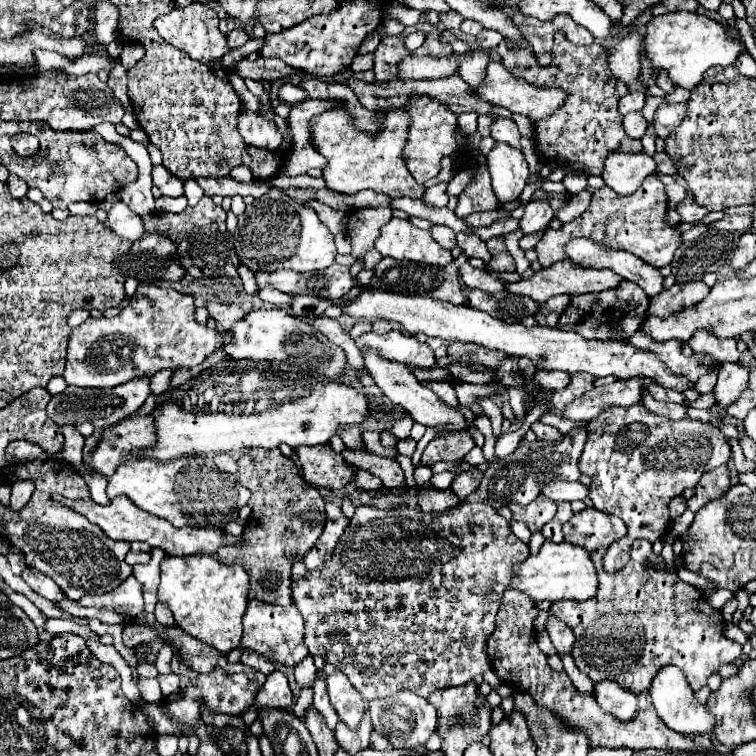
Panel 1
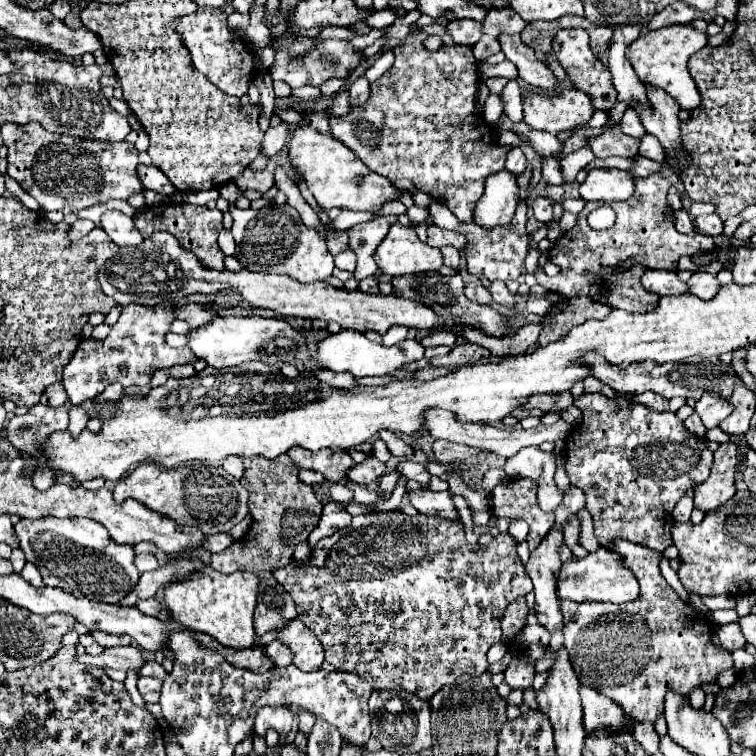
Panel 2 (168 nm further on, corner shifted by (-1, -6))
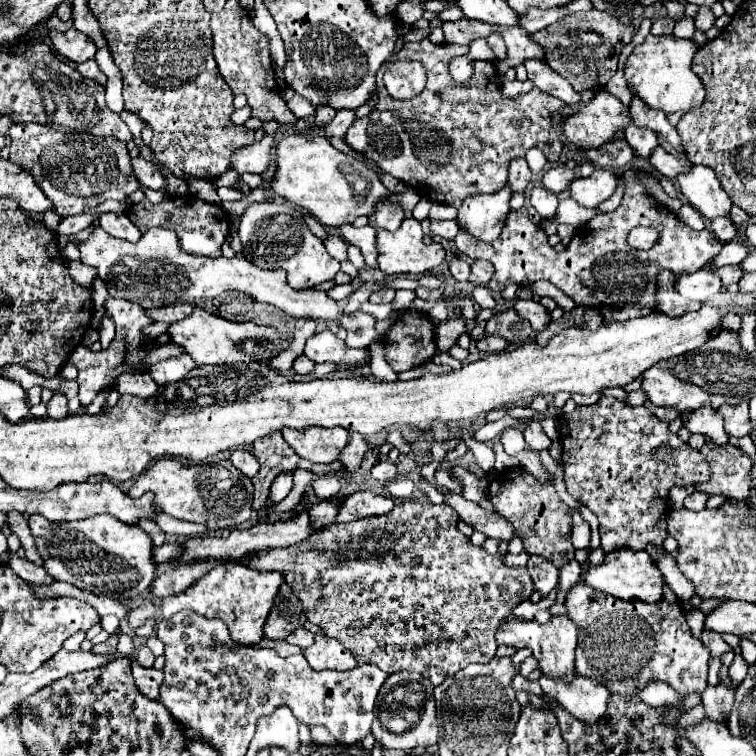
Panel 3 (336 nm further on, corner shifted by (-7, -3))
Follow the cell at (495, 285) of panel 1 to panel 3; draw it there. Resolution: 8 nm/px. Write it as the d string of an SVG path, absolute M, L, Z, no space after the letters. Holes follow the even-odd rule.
M515 297L515 303L513 303L513 309L517 311L517 315L521 319L527 319L531 323L531 327L535 331L543 331L547 327L547 323L551 321L549 313L545 311L545 307L533 299L521 299L521 297Z

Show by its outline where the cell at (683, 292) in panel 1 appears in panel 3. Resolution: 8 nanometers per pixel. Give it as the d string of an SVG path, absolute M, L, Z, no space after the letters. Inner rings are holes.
M731 265L731 267L719 267L719 269L713 269L713 273L723 281L723 285L731 285L731 283L737 283L741 279L741 269L737 265Z

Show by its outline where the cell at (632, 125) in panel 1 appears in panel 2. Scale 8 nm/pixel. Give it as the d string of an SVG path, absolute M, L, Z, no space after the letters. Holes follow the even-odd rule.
M645 134L645 136L641 138L639 154L645 156L645 158L651 158L651 160L655 160L655 162L661 162L661 164L665 162L665 152L663 152L659 140L655 140L655 136L651 136L651 134Z

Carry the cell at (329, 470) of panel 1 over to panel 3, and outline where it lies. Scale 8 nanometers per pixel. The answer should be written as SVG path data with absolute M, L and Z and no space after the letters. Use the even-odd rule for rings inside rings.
M341 427L333 429L283 429L283 439L289 447L303 459L317 461L317 463L333 463L339 459L341 451L347 445L349 433Z

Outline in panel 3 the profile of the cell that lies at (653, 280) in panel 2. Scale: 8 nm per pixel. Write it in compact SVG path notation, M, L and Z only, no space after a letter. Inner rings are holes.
M695 271L689 275L681 275L675 281L675 289L679 295L693 301L707 301L721 289L721 279L711 271Z

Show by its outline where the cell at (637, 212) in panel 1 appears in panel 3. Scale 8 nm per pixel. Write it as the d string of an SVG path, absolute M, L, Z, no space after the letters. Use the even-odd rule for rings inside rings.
M627 169L623 173L625 193L621 205L613 213L603 213L603 215L599 213L589 223L577 227L571 243L563 253L555 253L555 249L547 243L545 231L529 221L525 207L509 213L509 223L495 241L491 243L479 241L461 227L455 237L455 245L469 259L483 259L493 263L495 275L489 281L489 289L493 291L503 291L509 283L529 285L533 281L547 279L577 303L587 301L589 293L593 295L599 289L603 289L607 295L611 293L621 293L625 297L631 293L641 295L647 291L647 287L653 289L655 275L661 269L669 269L675 275L699 271L707 261L711 261L721 251L723 243L717 241L717 237L713 237L713 233L707 229L695 231L685 223L681 223L673 211L663 207L647 191L647 187L641 185L639 181L641 173L643 171L639 169ZM637 225L647 225L659 231L659 239L649 251L637 251L627 245L627 235Z

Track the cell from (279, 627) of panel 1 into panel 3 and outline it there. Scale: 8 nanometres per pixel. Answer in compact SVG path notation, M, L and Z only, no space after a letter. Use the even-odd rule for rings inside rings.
M317 633L317 639L311 647L303 649L305 659L315 671L325 671L325 669L335 669L335 671L347 671L357 667L357 661L353 655L335 639Z

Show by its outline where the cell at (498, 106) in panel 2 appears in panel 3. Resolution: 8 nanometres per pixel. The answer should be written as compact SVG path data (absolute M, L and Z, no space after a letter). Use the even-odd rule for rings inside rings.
M503 79L501 81L501 95L503 97L519 97L521 93L529 93L533 89L533 83L531 81L509 81L509 79Z

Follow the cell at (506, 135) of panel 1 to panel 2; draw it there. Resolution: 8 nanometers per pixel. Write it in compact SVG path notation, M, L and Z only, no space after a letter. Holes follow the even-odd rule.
M513 148L509 154L507 154L507 162L505 162L505 168L513 174L513 176L519 176L527 166L527 160L525 160L525 154L521 148Z

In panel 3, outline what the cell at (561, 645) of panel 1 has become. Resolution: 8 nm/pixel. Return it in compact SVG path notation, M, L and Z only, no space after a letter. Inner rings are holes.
M531 555L527 563L527 569L533 583L535 591L541 593L541 597L547 597L559 583L559 569L550 561L537 555Z

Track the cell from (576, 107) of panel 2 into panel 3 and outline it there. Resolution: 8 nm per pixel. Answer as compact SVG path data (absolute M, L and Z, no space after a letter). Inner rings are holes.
M601 89L579 111L563 115L561 129L567 141L589 149L601 147L613 137L617 129L625 129L629 123L631 119L627 107L621 105L617 97Z

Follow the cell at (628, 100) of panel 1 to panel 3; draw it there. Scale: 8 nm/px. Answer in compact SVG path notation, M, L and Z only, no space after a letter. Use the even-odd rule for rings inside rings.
M627 125L625 129L625 139L633 147L637 157L649 159L649 153L657 147L657 135L647 129L647 127L637 127L637 125Z

